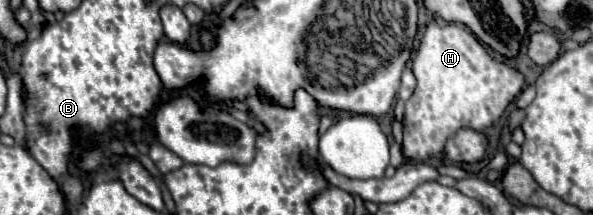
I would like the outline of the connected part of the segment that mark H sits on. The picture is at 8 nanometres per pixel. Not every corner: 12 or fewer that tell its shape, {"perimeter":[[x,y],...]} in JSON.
{"perimeter":[[428,22],[402,152],[492,126],[524,76],[462,24]]}

